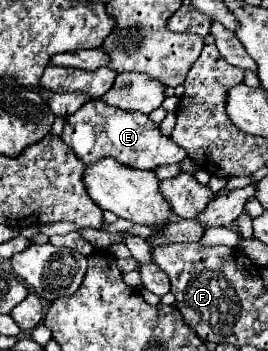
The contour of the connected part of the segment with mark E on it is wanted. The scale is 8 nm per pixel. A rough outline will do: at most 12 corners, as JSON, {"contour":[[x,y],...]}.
{"contour":[[88,100],[62,138],[84,164],[138,170],[186,152],[148,116]]}

